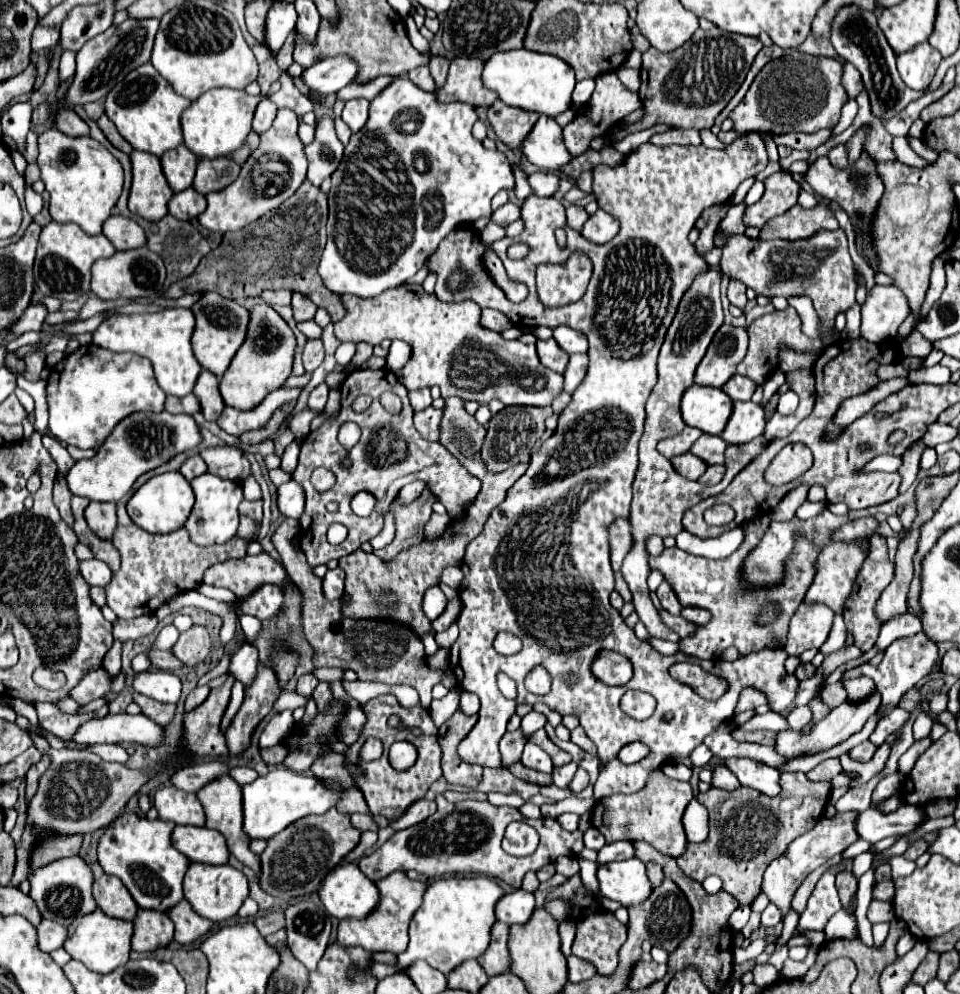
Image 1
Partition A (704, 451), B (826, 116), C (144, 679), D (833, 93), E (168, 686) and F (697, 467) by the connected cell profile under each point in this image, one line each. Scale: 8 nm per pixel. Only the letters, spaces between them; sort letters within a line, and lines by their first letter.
A
B D
C E
F

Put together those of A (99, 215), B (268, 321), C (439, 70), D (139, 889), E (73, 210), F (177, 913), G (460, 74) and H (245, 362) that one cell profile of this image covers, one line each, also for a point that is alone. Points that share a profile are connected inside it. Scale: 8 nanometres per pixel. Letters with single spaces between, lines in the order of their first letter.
A E
B H
C
D
F
G

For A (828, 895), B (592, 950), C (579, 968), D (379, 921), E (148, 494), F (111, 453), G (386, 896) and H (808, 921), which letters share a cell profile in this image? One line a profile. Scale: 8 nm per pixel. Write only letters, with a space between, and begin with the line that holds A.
A H
B
C
D G
E
F

